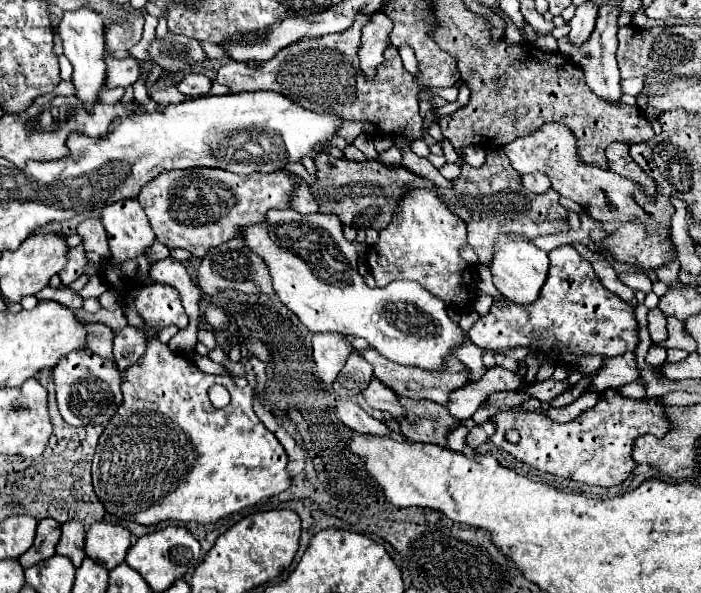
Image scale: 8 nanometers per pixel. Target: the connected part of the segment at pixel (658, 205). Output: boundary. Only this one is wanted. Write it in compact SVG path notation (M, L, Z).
M562 124L540 126L538 132L534 130L530 136L516 138L508 146L504 146L504 152L520 174L530 174L534 170L540 170L550 176L552 188L558 190L560 196L574 200L600 222L616 222L616 226L612 226L612 232L614 228L618 228L618 224L622 224L622 220L644 220L644 212L652 216L656 222L658 220L668 222L674 212L674 206L668 196L662 196L660 192L656 192L654 196L648 196L642 184L626 176L582 164L576 154L576 138Z

